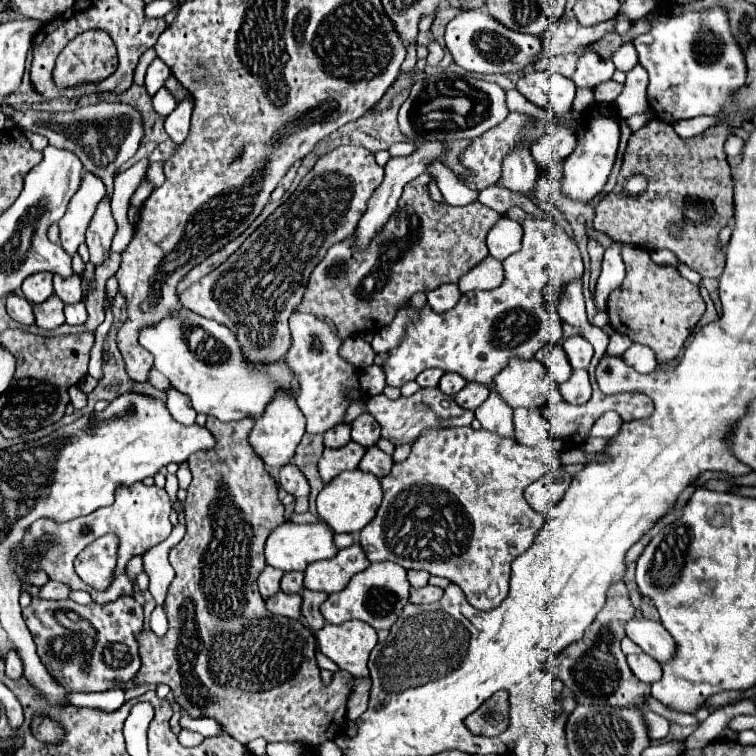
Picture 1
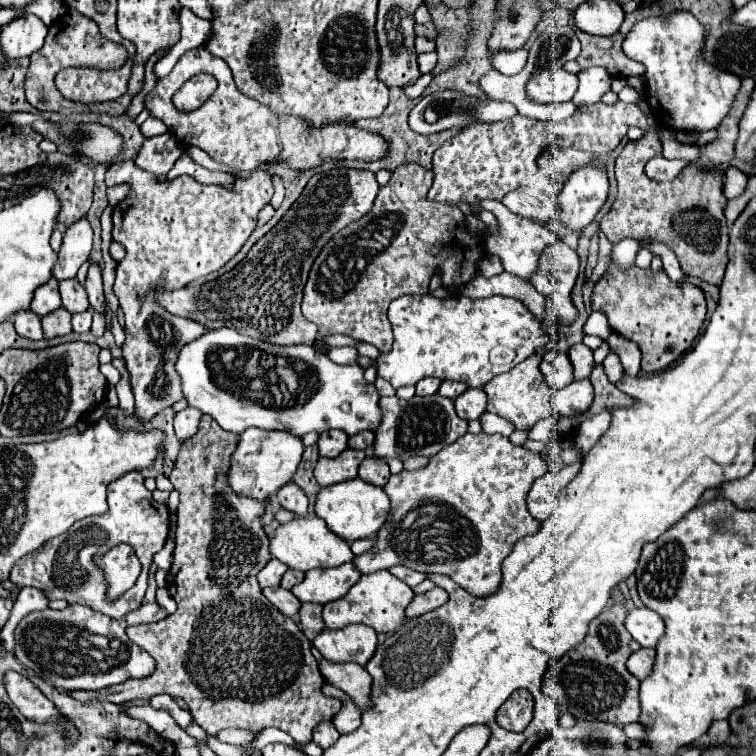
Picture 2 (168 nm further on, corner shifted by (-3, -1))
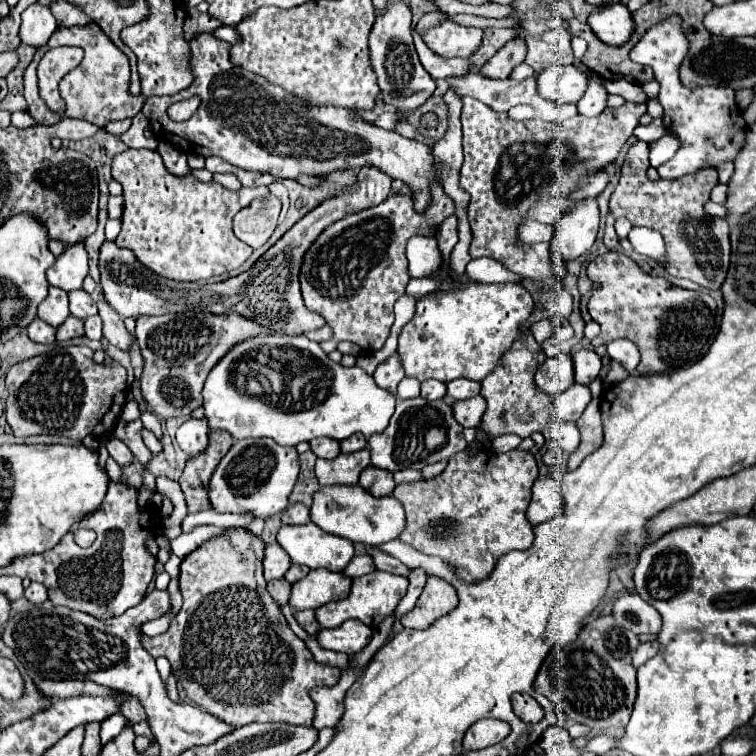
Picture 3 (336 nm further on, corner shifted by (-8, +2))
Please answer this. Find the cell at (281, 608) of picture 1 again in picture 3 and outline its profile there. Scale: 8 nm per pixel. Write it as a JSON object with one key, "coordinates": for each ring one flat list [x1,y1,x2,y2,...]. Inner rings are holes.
{"coordinates":[[271,580,267,582,267,590,273,596,273,600,277,604,289,604,289,592,291,592,291,584,287,580]]}

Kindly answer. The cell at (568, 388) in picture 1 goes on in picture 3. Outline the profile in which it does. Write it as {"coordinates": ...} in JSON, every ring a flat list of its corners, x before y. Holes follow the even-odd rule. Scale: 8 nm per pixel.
{"coordinates":[[573,384,567,392,561,392,555,398,555,412,565,422,577,422,589,402,591,402,589,386]]}

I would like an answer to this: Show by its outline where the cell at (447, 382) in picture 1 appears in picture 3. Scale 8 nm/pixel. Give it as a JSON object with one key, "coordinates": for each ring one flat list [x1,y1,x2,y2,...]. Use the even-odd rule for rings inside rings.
{"coordinates":[[457,378,447,384,447,398,449,400,465,400,471,396,479,394,479,382,467,380,467,378]]}

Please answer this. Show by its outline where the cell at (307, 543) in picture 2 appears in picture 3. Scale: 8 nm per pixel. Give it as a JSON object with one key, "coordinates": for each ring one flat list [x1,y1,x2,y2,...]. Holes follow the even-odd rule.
{"coordinates":[[313,522,305,526,283,524,277,532,277,542,291,556,293,564,327,568,331,572,343,572,355,556,351,540,327,534]]}

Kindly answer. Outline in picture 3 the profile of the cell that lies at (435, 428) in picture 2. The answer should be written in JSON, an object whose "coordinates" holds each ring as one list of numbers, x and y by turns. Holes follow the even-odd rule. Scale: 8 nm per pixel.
{"coordinates":[[411,398,399,400,395,414,381,434,373,434,369,438,371,450,371,464,377,468,385,468,391,472,403,468,421,470,425,464,447,460,449,456,467,448,467,440,463,438,463,428,457,424,453,416,453,408,441,400,425,400,425,398]]}

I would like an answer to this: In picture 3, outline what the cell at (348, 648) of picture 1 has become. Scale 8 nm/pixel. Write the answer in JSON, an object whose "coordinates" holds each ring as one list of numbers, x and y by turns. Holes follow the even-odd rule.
{"coordinates":[[347,620,345,624,337,628,321,628,317,634,317,642,325,650,335,650,335,652,347,652,357,654,365,644,369,644,373,630,359,620]]}

